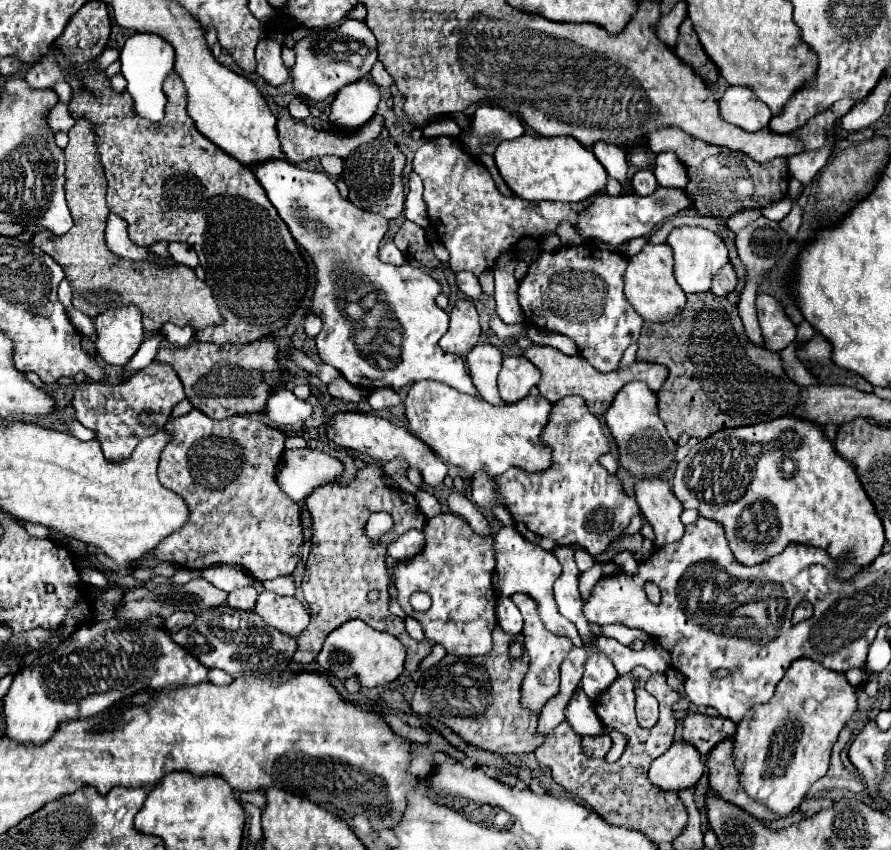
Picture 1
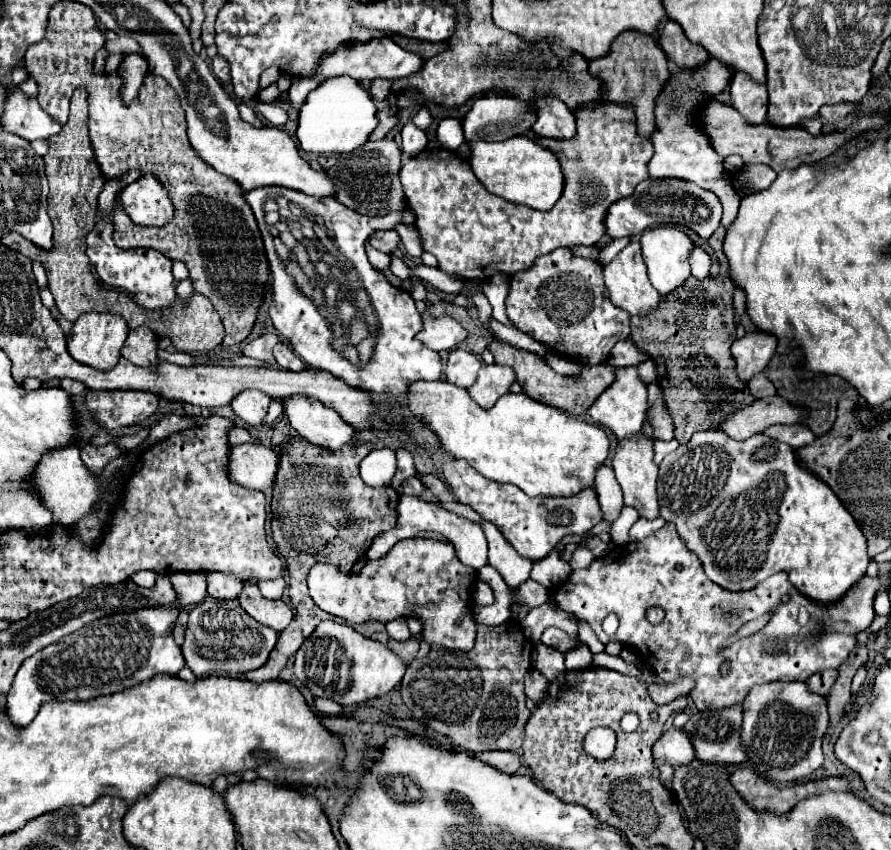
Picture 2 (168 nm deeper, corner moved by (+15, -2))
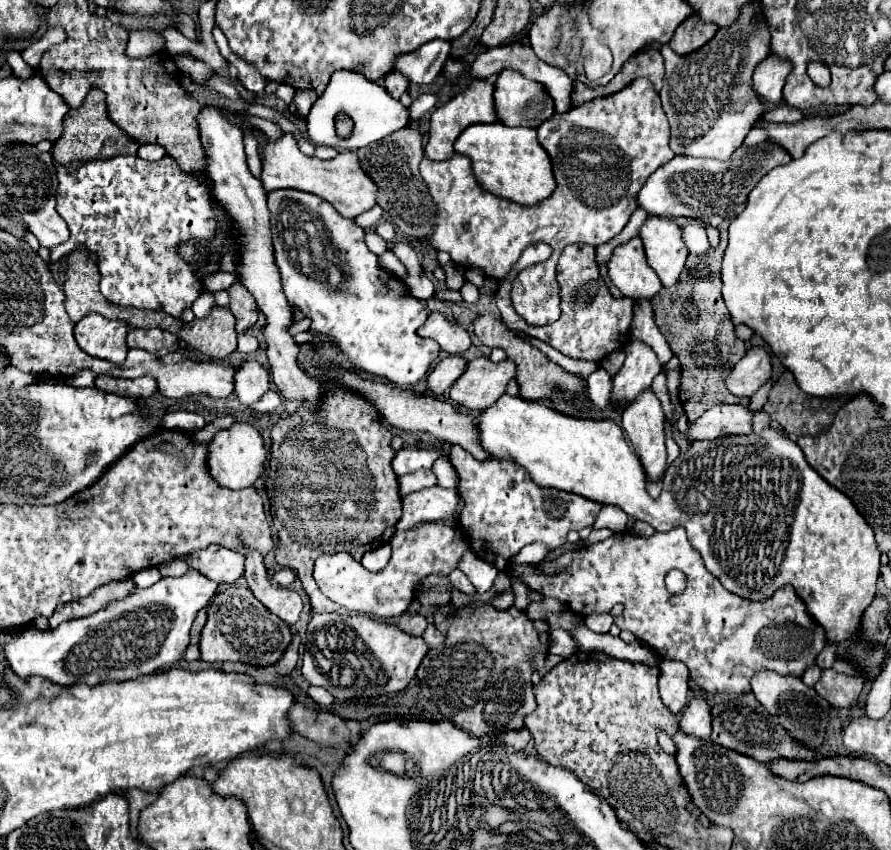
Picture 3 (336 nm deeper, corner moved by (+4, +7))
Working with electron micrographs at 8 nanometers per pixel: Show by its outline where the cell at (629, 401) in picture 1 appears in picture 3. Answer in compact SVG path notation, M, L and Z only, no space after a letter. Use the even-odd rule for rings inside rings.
M632 336L630 342L624 346L624 352L626 362L620 368L620 372L612 378L612 402L622 406L630 404L640 392L650 388L652 380L662 372L658 356L646 342Z

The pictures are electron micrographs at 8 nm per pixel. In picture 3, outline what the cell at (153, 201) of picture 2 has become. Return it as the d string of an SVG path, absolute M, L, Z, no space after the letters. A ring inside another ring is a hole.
M132 154L132 156L114 156L114 158L108 158L108 160L90 160L90 162L82 162L82 160L74 160L70 164L58 164L56 162L56 176L58 176L58 190L56 190L56 212L66 220L68 224L68 230L70 230L70 238L60 244L58 248L52 248L50 250L50 264L58 262L62 256L70 254L74 248L88 248L90 252L96 254L98 258L98 270L100 270L100 292L104 294L104 298L108 298L112 304L122 304L122 306L134 306L134 308L140 308L140 310L160 310L160 312L166 312L174 318L178 318L186 308L190 308L194 304L194 300L200 296L200 290L204 288L202 284L202 278L198 274L198 268L188 264L180 254L178 254L178 246L182 242L186 242L188 238L190 240L196 240L196 242L202 242L202 244L208 244L212 242L212 238L216 236L220 224L218 224L218 218L214 216L214 208L212 208L212 182L208 178L204 178L202 174L186 174L184 170L180 170L180 166L174 162L172 156L164 156L162 160L158 162L148 162L148 160L142 160L138 154Z

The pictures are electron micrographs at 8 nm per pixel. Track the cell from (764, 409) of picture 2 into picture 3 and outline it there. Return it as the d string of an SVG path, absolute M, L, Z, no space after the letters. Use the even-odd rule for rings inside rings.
M718 404L704 412L698 420L688 424L688 440L718 440L732 434L750 434L752 432L752 412L746 406L736 404Z

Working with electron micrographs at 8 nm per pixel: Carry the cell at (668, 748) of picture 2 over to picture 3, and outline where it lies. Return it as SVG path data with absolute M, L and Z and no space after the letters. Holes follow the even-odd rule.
M704 698L690 700L690 704L684 708L680 716L680 728L682 732L696 736L696 738L710 736L710 708Z

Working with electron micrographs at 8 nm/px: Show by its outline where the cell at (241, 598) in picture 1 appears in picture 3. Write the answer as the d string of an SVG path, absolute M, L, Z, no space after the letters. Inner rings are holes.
M216 544L200 552L190 552L188 556L184 556L184 562L220 584L236 582L244 574L244 556Z

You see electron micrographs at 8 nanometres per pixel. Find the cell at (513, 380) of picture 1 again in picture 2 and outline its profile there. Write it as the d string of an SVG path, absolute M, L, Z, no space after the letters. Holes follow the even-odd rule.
M497 363L481 367L475 385L467 389L467 393L481 405L483 409L489 409L495 405L499 397L509 393L509 387L515 383L515 373L509 367L501 367Z

